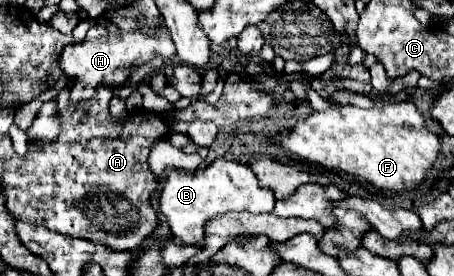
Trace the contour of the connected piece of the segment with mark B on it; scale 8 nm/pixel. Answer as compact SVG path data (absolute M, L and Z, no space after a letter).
M217 158L205 170L197 170L195 174L171 170L159 196L159 206L169 222L175 240L183 244L201 246L205 240L205 224L213 216L225 212L253 212L253 214L273 212L275 196L269 188L259 186L259 180L249 166Z

